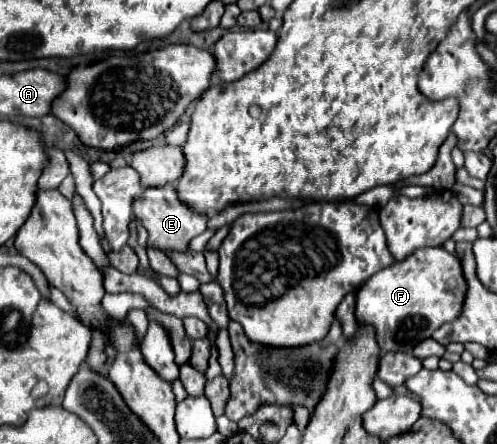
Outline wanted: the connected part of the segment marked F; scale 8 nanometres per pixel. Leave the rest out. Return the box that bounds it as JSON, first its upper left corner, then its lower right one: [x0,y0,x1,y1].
[355,247,467,353]

